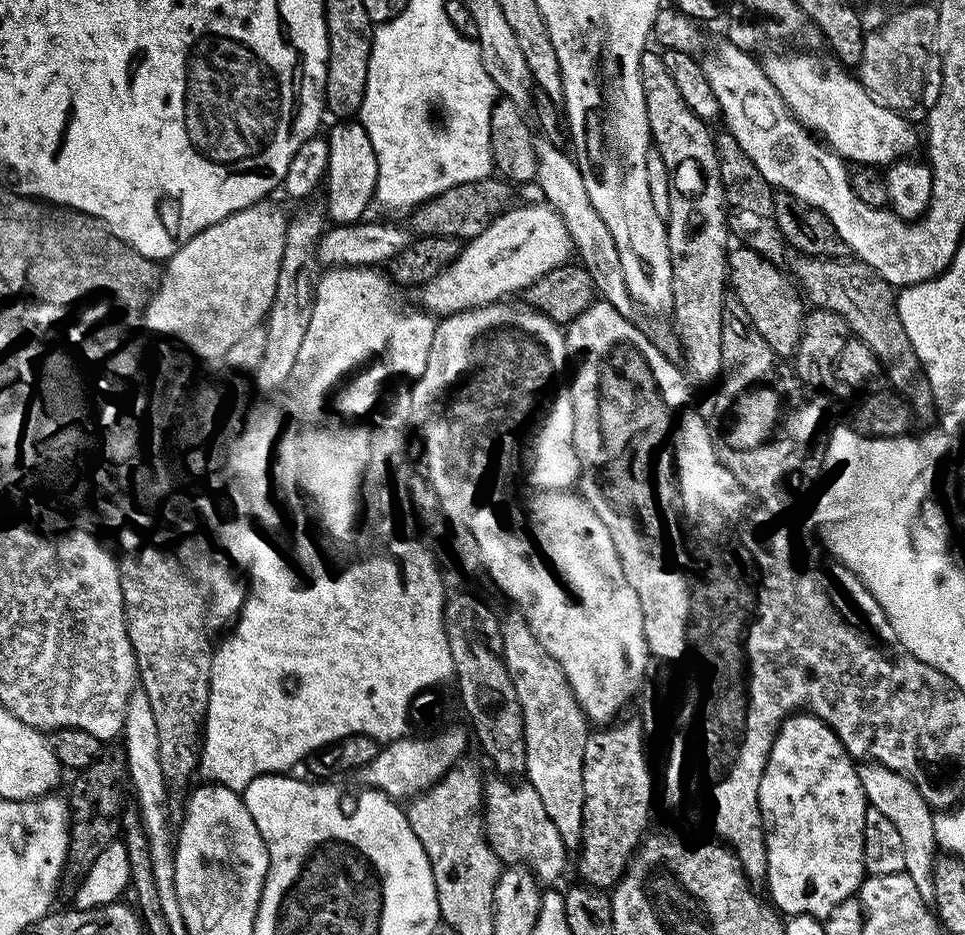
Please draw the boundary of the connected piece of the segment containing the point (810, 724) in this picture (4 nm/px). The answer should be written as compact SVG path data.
M793 714L781 724L780 730L776 734L776 740L772 743L772 749L760 779L758 802L760 803L762 824L766 829L764 832L764 846L768 854L766 885L768 884L769 890L772 891L771 903L785 917L808 915L823 918L828 916L830 910L834 910L834 906L838 906L844 900L853 899L859 893L860 886L866 879L864 871L864 819L866 818L866 810L870 805L864 796L862 782L859 780L857 769L853 757L848 755L844 745L836 737L836 733L823 720L819 720L818 717L811 714Z

